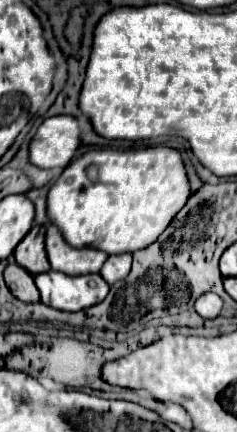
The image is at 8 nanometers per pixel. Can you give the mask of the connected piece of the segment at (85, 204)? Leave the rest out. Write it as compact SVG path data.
M150 147L136 151L88 151L78 157L62 171L58 181L48 193L48 217L50 223L58 225L64 239L72 247L94 247L108 255L112 253L134 253L150 247L164 229L172 223L178 211L186 205L190 191L188 173L178 149L172 147Z

